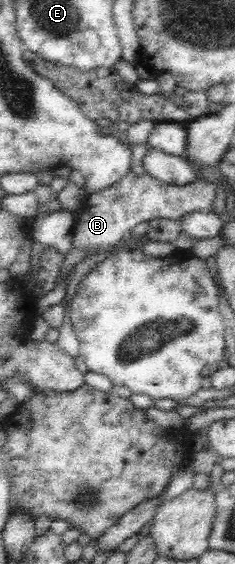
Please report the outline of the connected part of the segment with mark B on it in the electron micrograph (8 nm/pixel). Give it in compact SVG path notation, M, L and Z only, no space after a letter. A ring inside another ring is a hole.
M132 170L116 183L92 193L84 199L76 216L72 246L91 249L91 254L100 253L100 248L109 248L129 237L129 232L142 221L154 218L180 220L183 215L193 211L212 212L216 185L206 179L198 179L188 185L164 183L144 172L135 175Z

